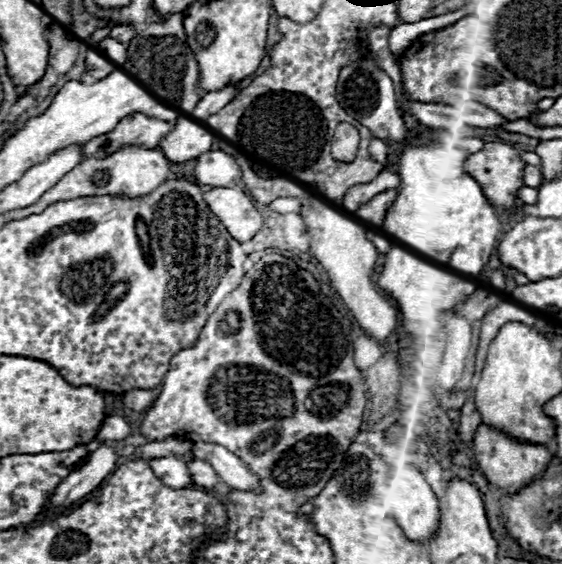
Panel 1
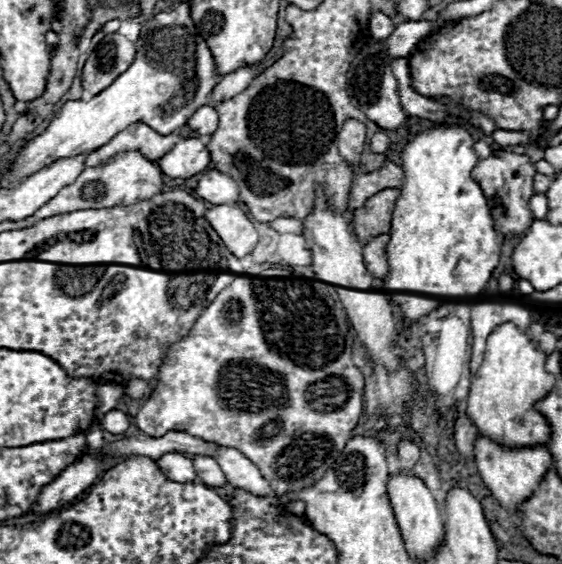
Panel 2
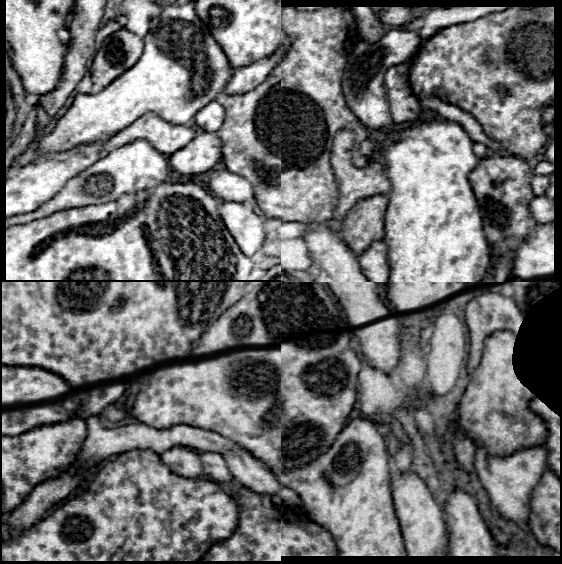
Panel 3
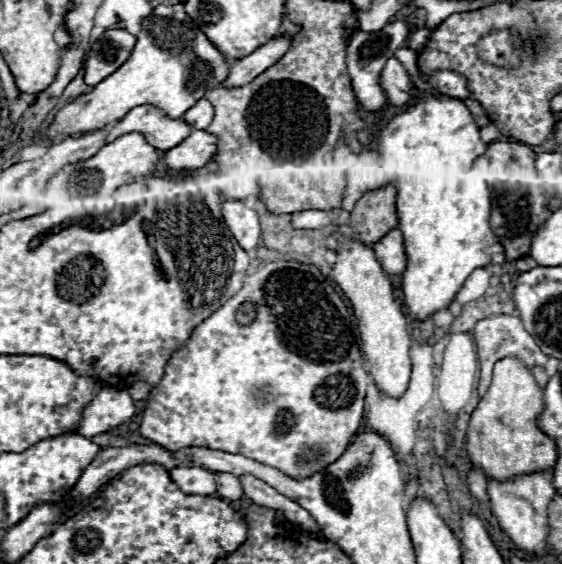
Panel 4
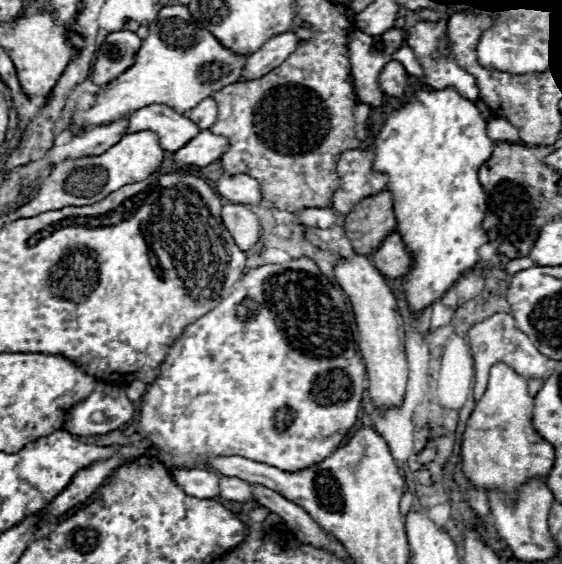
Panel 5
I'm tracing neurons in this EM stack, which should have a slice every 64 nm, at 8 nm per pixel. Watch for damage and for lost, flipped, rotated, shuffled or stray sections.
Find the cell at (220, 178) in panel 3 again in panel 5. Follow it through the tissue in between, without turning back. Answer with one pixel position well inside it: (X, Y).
(241, 189)

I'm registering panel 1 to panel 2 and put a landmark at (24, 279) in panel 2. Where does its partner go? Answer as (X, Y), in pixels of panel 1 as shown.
(27, 283)

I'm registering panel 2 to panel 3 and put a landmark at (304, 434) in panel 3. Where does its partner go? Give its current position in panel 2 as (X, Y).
(309, 447)

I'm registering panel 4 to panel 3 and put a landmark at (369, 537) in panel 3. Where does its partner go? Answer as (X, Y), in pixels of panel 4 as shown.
(377, 550)

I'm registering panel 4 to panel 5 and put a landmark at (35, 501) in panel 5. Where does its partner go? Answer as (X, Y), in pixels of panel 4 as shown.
(39, 501)

